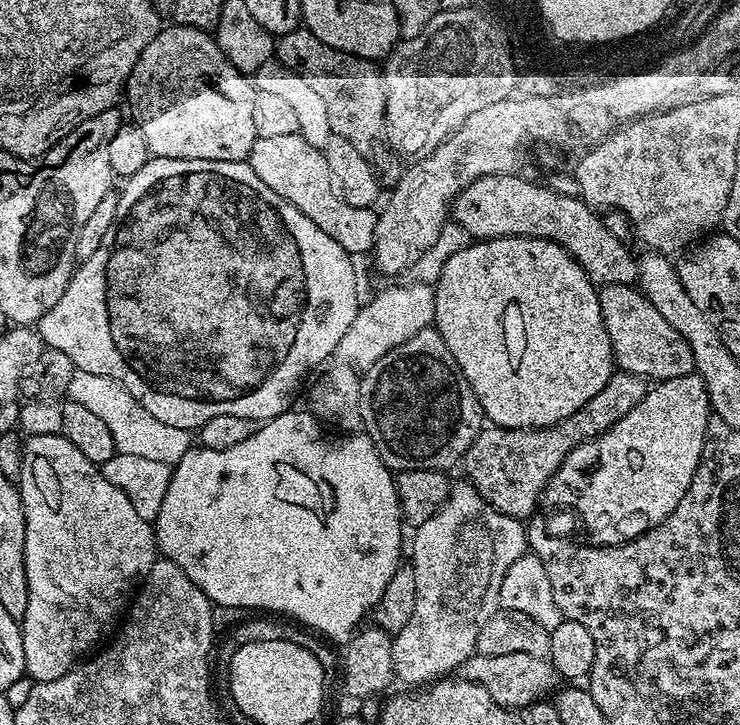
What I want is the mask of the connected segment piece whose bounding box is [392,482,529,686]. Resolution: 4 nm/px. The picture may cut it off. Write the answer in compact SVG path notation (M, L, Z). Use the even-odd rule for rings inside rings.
M461 482L451 485L446 502L436 511L434 518L426 518L426 522L415 525L416 537L411 537L410 567L414 570L414 614L410 614L410 622L404 629L395 633L392 649L394 650L395 679L405 680L408 684L428 686L447 677L455 670L463 669L464 664L476 652L478 630L486 626L486 622L498 611L502 578L506 578L506 570L518 558L529 551L528 533L521 521L512 516L494 510L476 493L473 484Z

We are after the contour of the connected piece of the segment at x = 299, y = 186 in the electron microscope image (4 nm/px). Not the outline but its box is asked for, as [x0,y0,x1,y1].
[246,132,377,254]

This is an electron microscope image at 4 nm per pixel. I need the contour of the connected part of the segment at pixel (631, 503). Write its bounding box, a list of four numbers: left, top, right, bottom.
[543,371,712,545]

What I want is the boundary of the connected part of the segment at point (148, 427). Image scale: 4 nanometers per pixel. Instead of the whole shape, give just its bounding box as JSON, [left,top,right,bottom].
[67,370,194,466]

